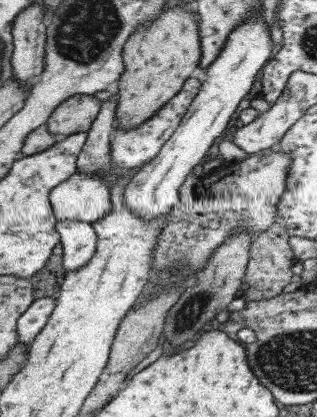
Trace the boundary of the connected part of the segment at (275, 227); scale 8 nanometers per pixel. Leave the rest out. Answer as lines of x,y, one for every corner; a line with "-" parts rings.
280,221
272,223
268,230
257,233
253,237
253,242
248,249
247,266
240,288
240,297
244,298
245,302
274,298
282,293
284,286
291,283
293,274
290,268
297,260
288,245
288,237
289,234

